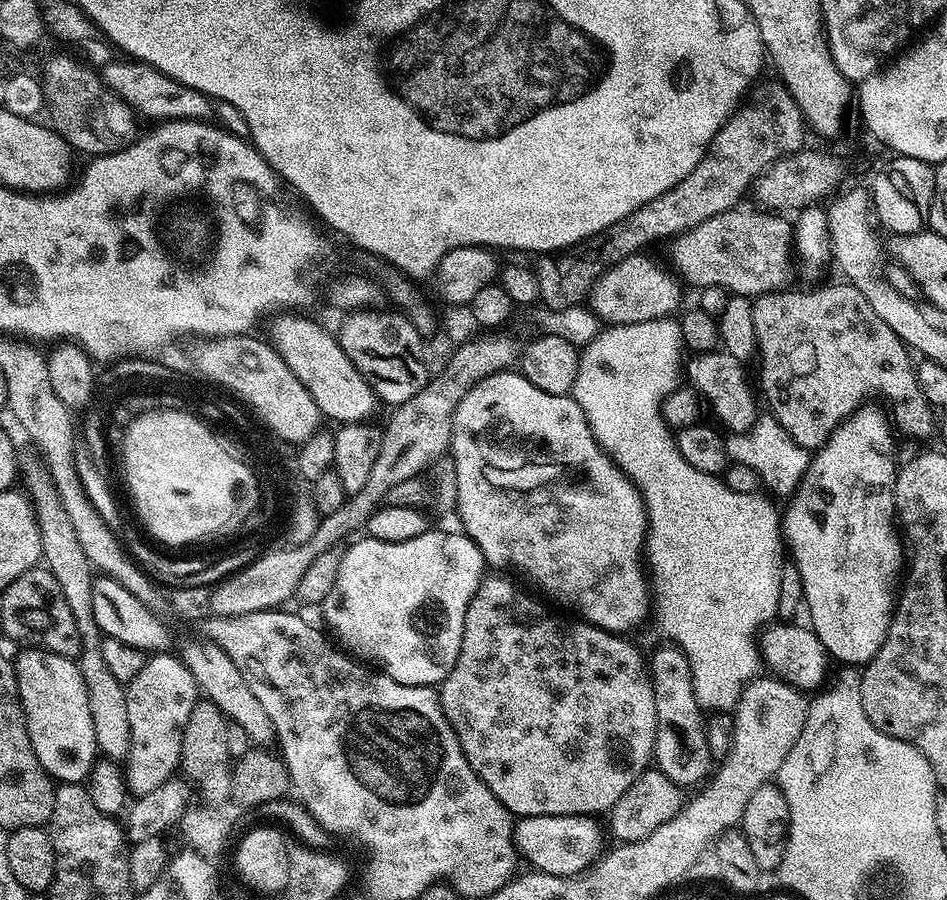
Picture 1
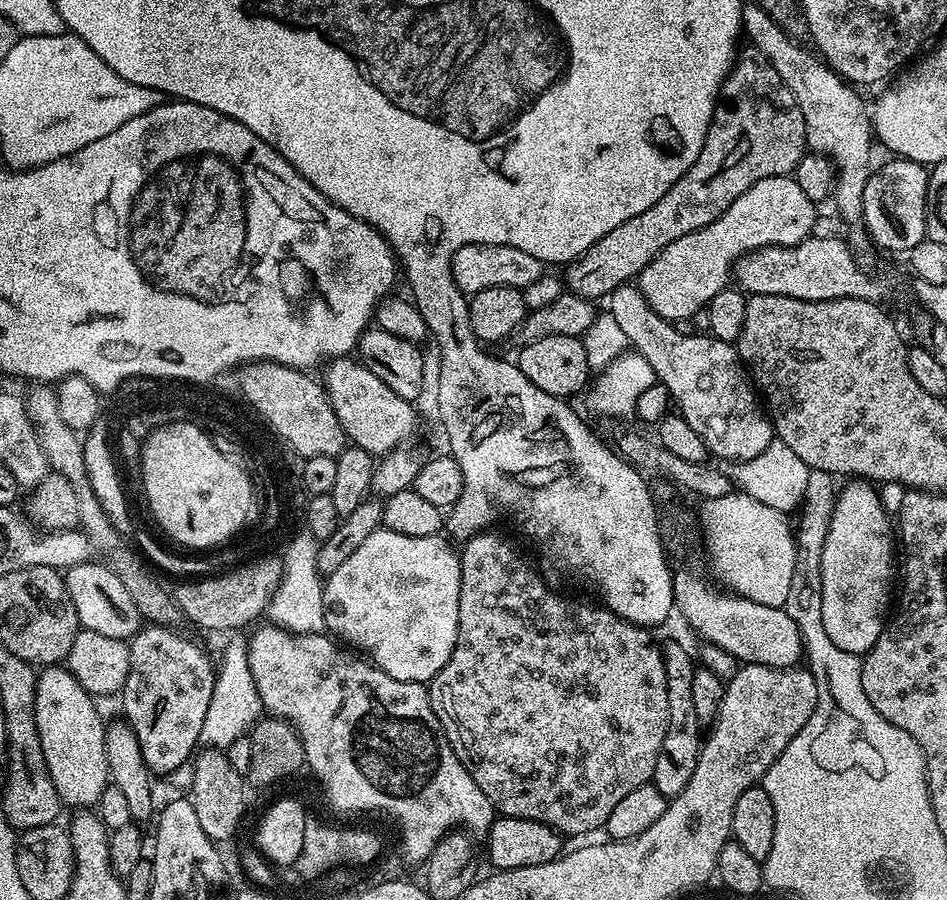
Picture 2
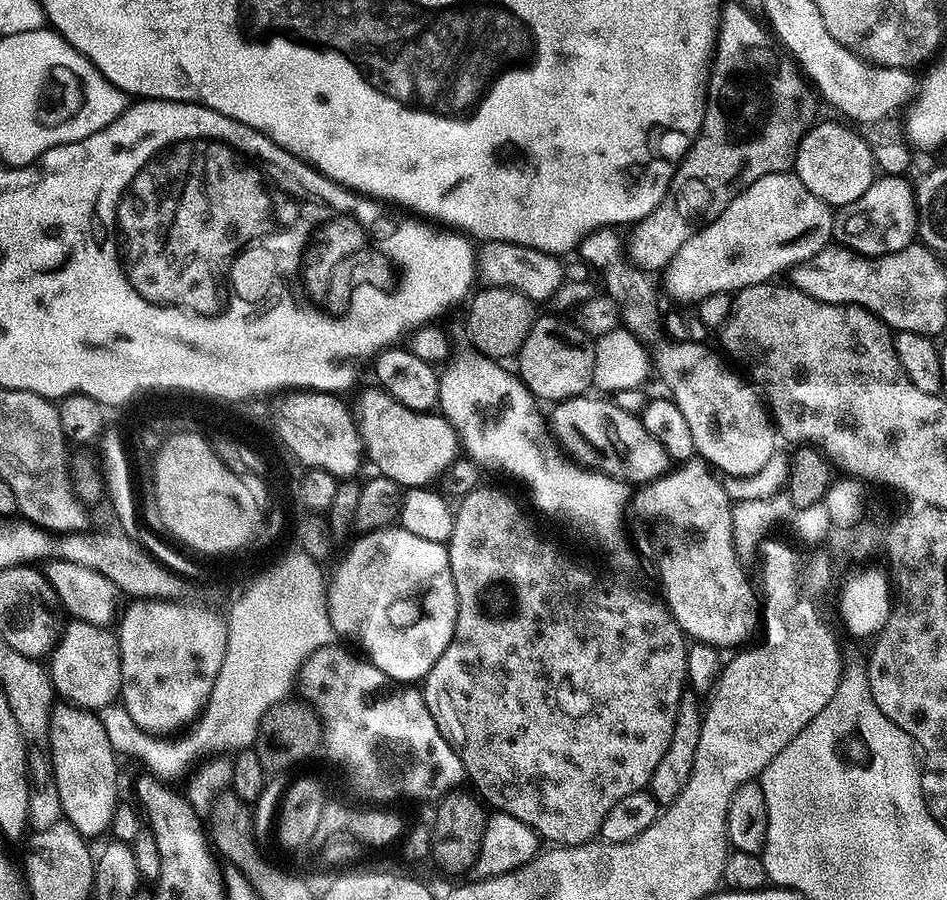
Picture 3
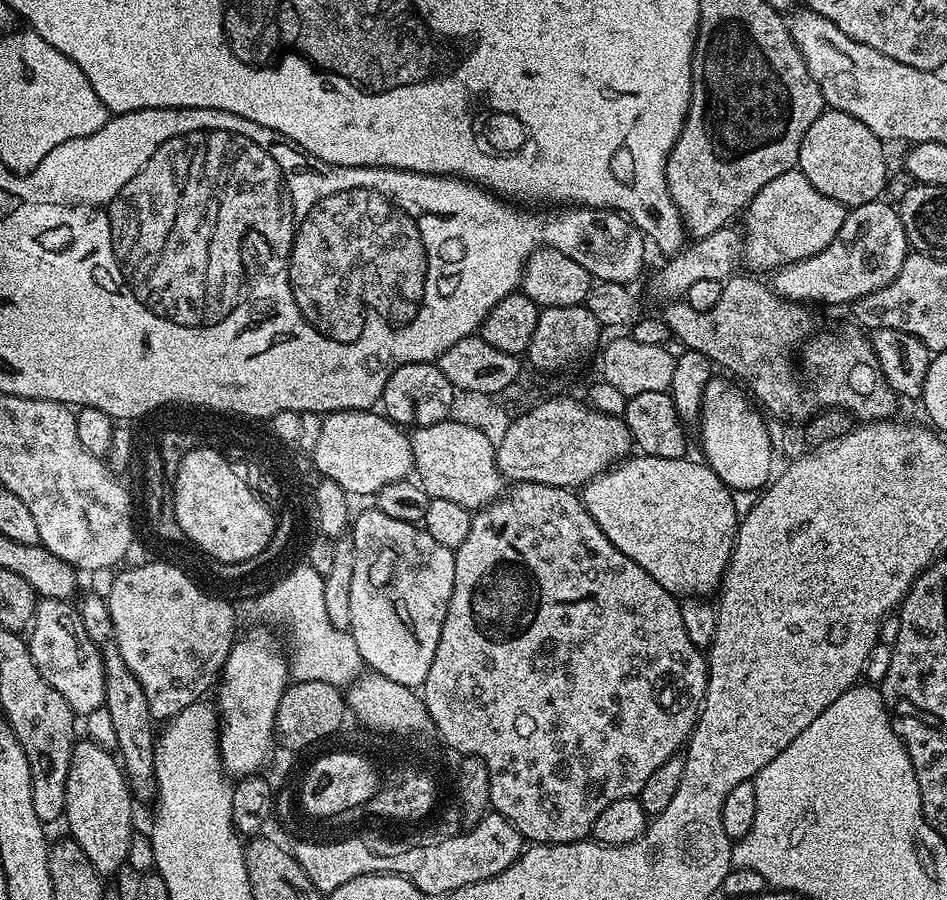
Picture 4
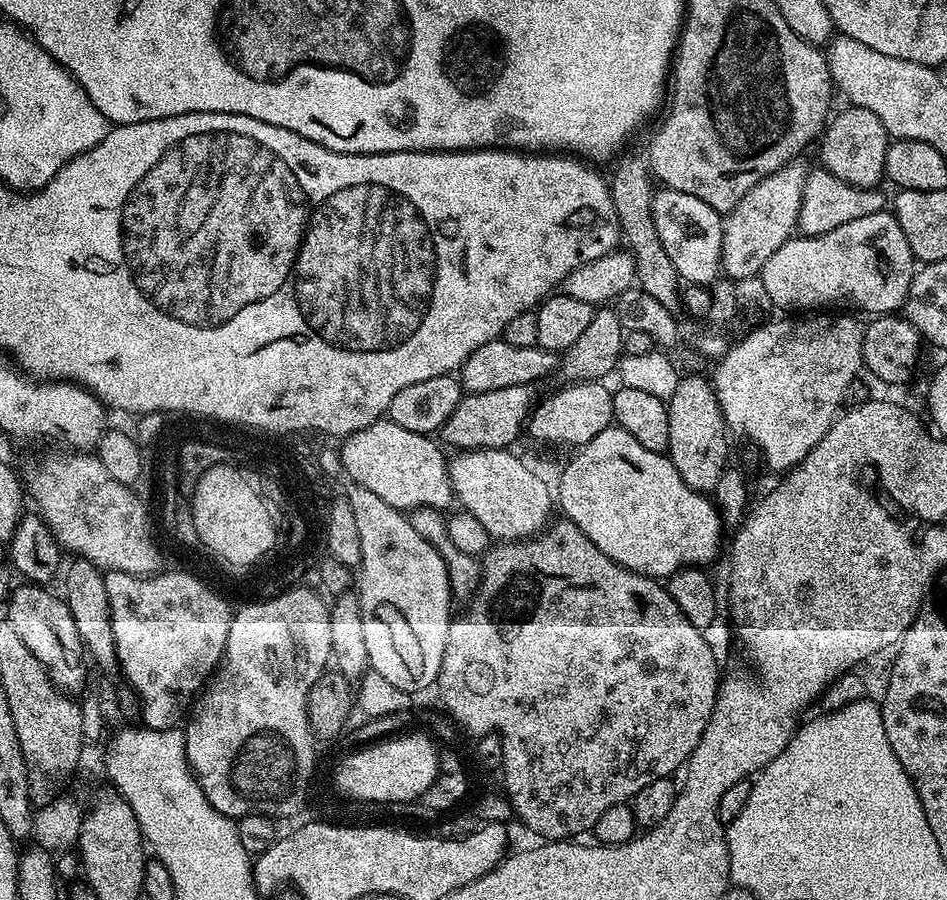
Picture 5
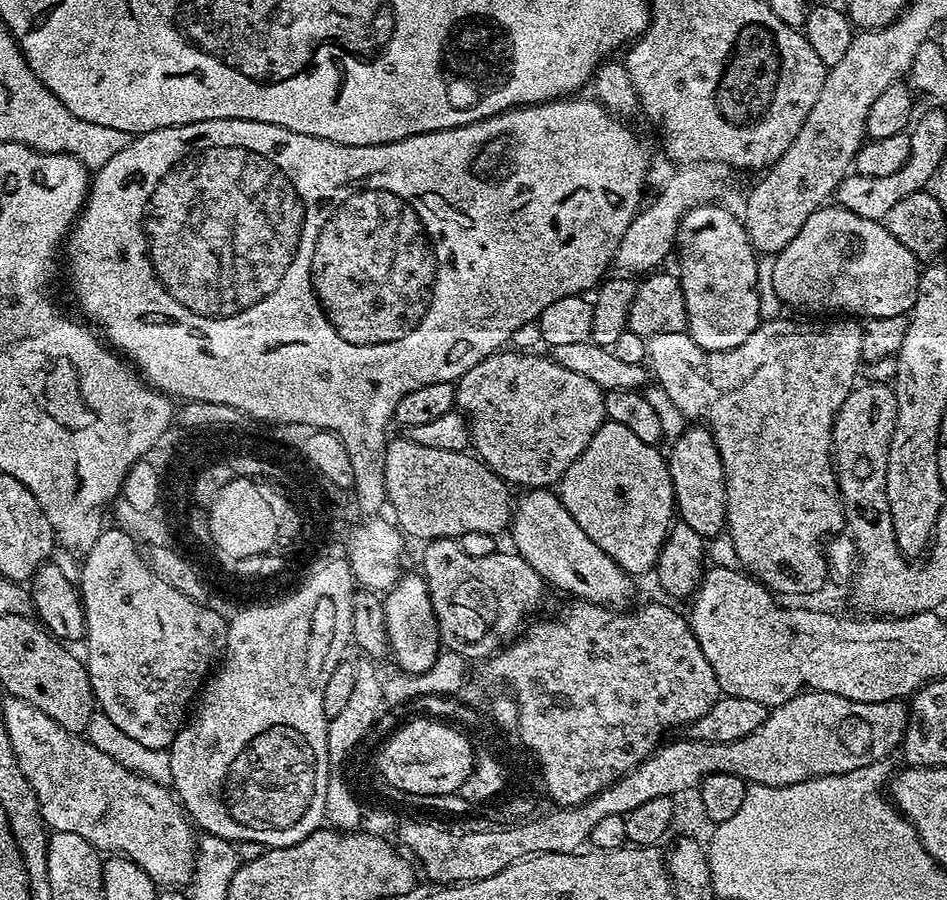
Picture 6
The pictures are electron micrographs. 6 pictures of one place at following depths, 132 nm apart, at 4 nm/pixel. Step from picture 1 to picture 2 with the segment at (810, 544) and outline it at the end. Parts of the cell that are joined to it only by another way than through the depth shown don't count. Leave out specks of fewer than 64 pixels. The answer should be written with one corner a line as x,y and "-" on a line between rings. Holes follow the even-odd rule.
852,478
848,484
839,489
836,497
836,505
832,510
832,517
828,523
828,533
826,542
822,546
822,622
826,625
826,634
830,634
836,646
842,646
842,650
850,650
857,654
866,654
878,642
878,638
884,632
884,625
890,616
890,605
894,600
894,588
892,592
892,540
894,544
894,524
888,521
888,512
884,509
884,504
880,501
880,496
875,492
873,485
863,478

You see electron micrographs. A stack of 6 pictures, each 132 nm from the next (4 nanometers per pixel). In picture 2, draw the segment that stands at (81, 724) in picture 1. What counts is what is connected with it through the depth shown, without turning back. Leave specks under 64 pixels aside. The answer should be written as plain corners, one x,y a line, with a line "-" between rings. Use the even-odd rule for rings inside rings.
48,666
37,675
34,722
38,726
38,742
42,742
42,758
61,801
73,804
71,807
76,810
91,809
102,796
102,790
110,786
104,749
106,724
100,721
95,703
92,693
81,686
67,667

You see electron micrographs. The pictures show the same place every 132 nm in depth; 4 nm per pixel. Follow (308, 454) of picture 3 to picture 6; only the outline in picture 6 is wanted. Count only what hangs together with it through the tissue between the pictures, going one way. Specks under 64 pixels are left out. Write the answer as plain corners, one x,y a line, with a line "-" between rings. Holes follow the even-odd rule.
395,438
388,441
388,453
386,454
386,490
388,491
387,503
392,504
392,508
396,511
396,517
394,517
395,523
398,525
401,533
405,537
411,538
411,536
417,536
420,542
427,542
430,540
442,540
445,538
459,538
468,532
491,532
493,534
500,534
500,531
509,527
510,521
514,515
514,496
510,491
509,485
505,481
501,480
483,460
477,458
475,455
469,454
467,451
451,452
450,450
434,450
430,446
418,446
414,442
410,442
407,438

